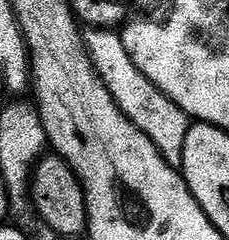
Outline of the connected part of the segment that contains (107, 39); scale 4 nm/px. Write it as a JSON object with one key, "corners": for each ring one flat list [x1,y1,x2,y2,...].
{"corners":[[116,32,90,33,93,34,88,34,87,48,89,56,93,58,93,66,107,91,111,91,123,115,127,115,127,119,131,119,131,123,135,123,135,127,139,127,139,131,143,131,143,135,147,135,147,139,155,143,159,155,163,155,168,165,180,167,183,163,183,147,187,143,187,131,191,124,190,117,174,101,167,99,167,95,163,95,163,91,159,91,159,87,155,87,155,83,151,83,151,79,147,79,147,75,143,75,139,67,135,67,135,63,131,63,131,55,127,55,127,47,123,47]]}

